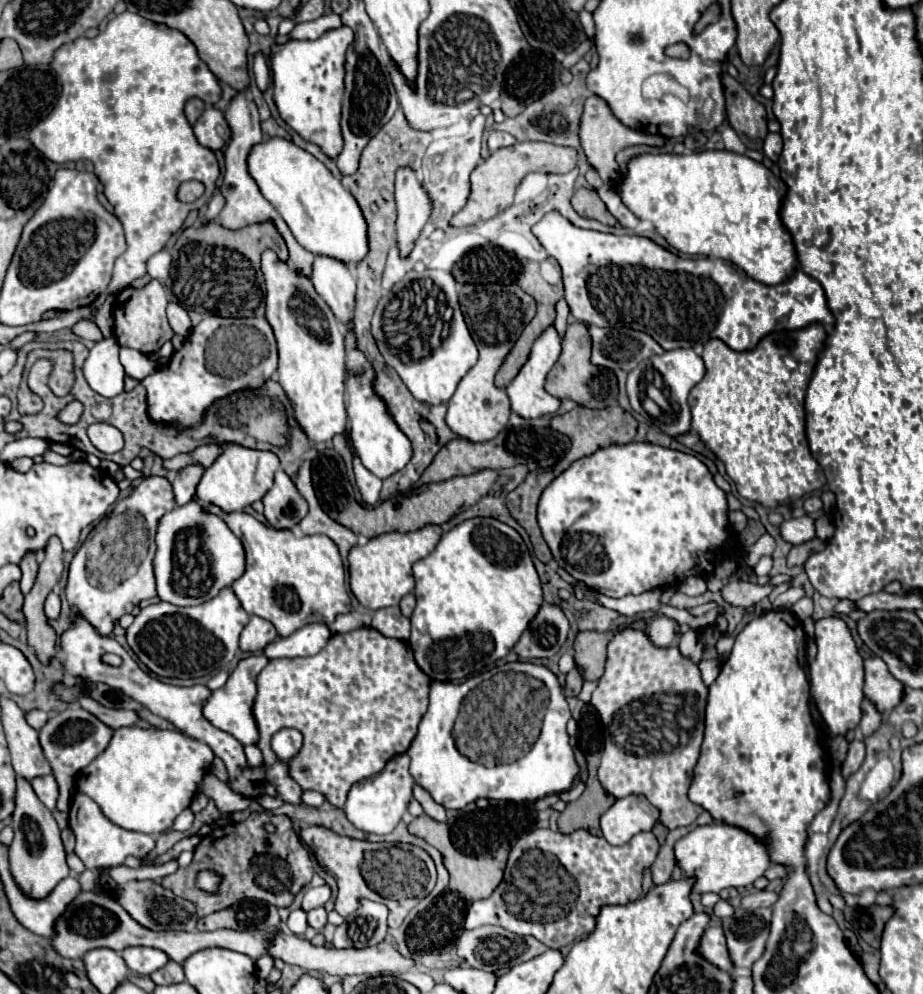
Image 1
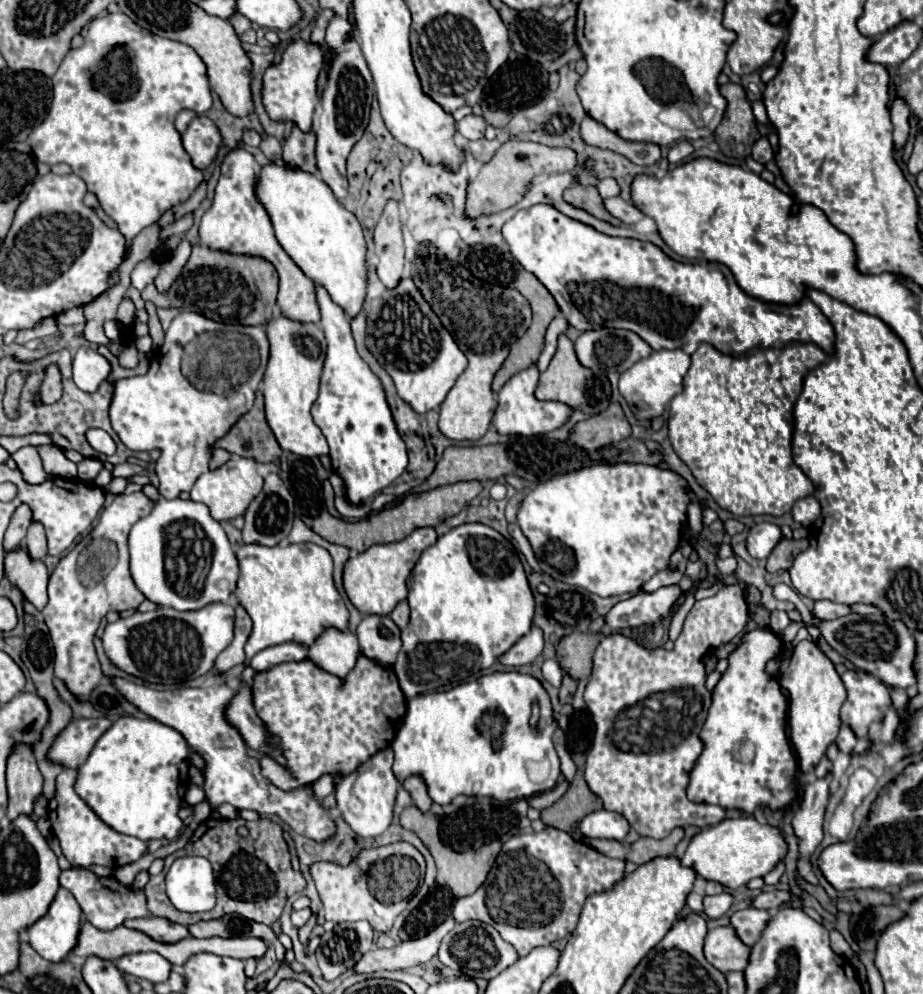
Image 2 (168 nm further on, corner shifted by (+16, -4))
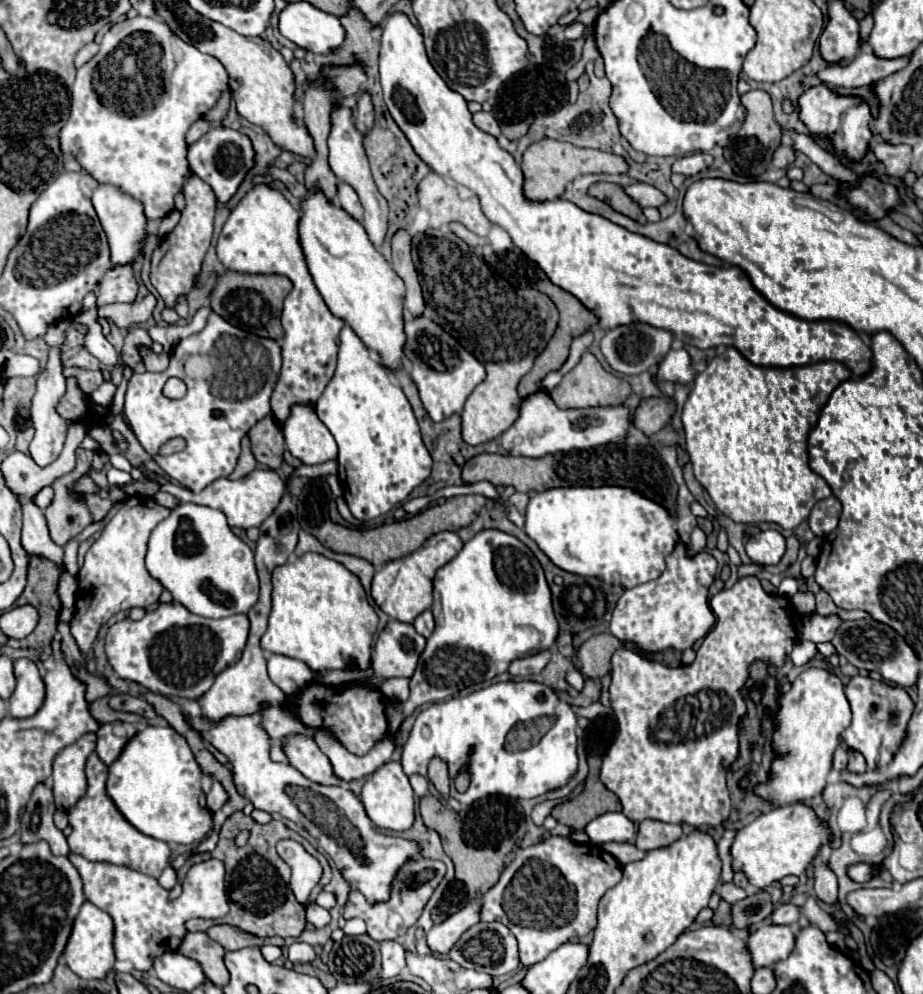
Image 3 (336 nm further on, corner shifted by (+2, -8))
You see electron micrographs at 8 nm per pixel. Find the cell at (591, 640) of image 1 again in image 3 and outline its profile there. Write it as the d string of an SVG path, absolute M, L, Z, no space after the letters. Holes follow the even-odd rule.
M596 634L588 638L576 652L576 658L580 660L580 672L592 680L606 676L610 672L612 654L622 646L624 644L612 634Z

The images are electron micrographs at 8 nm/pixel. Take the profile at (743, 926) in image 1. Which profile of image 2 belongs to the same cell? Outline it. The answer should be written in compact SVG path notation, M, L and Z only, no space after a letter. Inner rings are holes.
M746 908L746 910L738 910L732 914L730 924L736 928L740 940L744 944L754 944L756 940L760 940L766 924L770 920L770 912L768 910L758 910L758 908Z

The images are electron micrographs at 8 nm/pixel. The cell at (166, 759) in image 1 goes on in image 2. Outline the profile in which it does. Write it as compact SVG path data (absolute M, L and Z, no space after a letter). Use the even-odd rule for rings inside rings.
M122 716L120 720L116 720L104 734L102 738L96 742L92 754L88 756L88 760L78 768L78 780L76 780L76 792L78 796L110 826L114 828L116 832L122 832L122 834L128 834L128 836L136 836L140 840L152 840L152 838L158 838L158 840L176 840L180 830L182 830L182 820L178 818L178 810L182 806L182 800L184 800L184 792L188 788L188 744L184 740L184 736L180 736L180 732L176 732L174 728L168 728L166 724L160 724L158 720L152 720L152 718L134 718L134 716Z

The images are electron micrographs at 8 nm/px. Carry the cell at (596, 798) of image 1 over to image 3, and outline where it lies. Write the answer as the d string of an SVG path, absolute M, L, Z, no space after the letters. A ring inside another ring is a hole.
M600 756L588 758L590 772L588 772L584 790L576 798L572 798L564 804L558 804L552 810L552 816L560 824L570 826L572 830L584 830L590 820L602 816L606 812L612 812L612 810L622 810L618 796L614 792L610 792L598 778L600 762L602 762Z

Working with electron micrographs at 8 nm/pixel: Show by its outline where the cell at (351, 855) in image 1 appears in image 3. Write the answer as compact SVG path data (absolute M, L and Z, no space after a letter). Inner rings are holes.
M430 858L410 860L410 862L406 862L406 864L398 870L398 874L396 874L396 878L394 878L394 882L392 882L392 888L390 888L390 898L388 898L386 902L370 904L358 890L350 890L348 902L346 902L346 906L344 906L344 918L346 918L346 920L350 920L350 918L362 918L362 920L366 922L368 934L370 934L374 940L378 940L378 942L382 942L382 940L396 940L398 936L404 936L410 926L416 924L416 920L418 920L420 914L422 914L424 904L426 904L428 898L432 896L432 892L434 892L434 888L438 886L438 882L440 882L442 876L444 876L444 864L432 862ZM424 870L432 870L432 872L434 872L434 878L428 880L428 882L422 882L422 884L414 886L414 880L420 878L420 874L422 874Z

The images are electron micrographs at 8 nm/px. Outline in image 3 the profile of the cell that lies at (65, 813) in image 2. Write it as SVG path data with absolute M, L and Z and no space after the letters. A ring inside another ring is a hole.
M92 752L86 762L86 780L88 780L86 794L72 808L68 808L68 820L72 828L72 834L68 836L70 850L90 862L110 862L116 866L128 866L132 870L158 878L160 872L168 866L168 858L170 858L168 844L144 836L130 822L126 822L126 818L116 810L114 802L108 798L104 790L106 776L108 776L108 766L102 764L102 760L98 760L98 756Z

